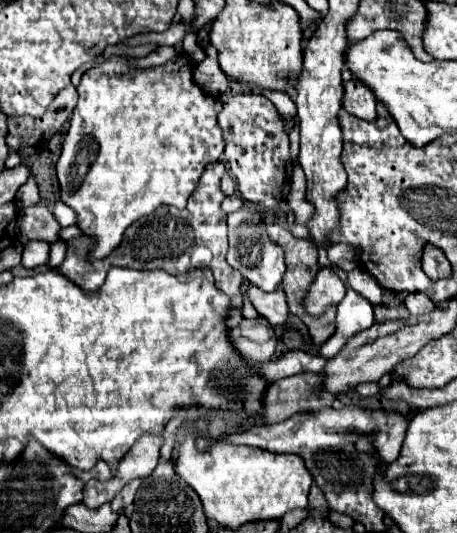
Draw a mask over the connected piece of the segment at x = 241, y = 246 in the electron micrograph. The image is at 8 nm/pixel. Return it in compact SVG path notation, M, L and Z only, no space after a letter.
M240 208L238 212L232 212L228 216L228 238L230 238L230 250L228 250L228 264L236 270L240 270L246 280L250 280L254 286L258 286L264 292L274 292L282 284L282 276L286 272L284 266L284 252L280 246L270 242L264 230L262 214L250 212L246 208Z

